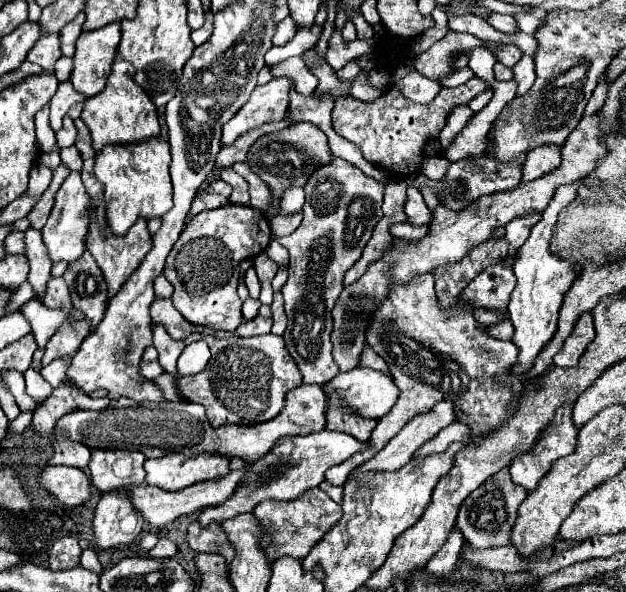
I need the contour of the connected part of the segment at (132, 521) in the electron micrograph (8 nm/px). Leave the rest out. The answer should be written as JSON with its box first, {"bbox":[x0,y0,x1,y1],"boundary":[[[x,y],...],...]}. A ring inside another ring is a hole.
{"bbox":[81,489,143,549],"boundary":[[[127,489],[101,495],[93,517],[93,541],[81,541],[81,549],[117,549],[133,543],[143,531],[143,517],[127,505]]]}

